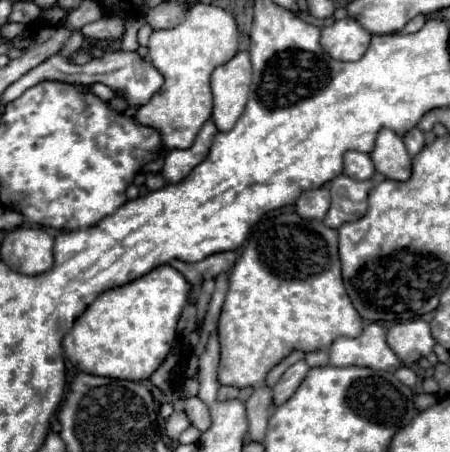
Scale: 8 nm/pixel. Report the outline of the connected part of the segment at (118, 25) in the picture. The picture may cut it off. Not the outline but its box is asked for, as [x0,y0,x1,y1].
[83,17,125,41]

